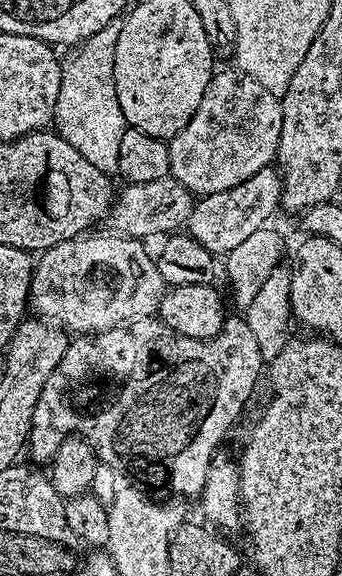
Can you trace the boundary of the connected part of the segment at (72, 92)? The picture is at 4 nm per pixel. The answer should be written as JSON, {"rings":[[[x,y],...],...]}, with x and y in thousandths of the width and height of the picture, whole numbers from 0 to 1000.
{"rings":[[[333,31],[295,56],[260,63],[228,82],[208,102],[181,109],[178,153],[161,182],[158,231],[175,233],[272,292],[295,292],[316,306],[345,304],[342,278],[354,259],[354,236],[374,224],[354,181],[342,181],[336,151],[336,78],[354,63],[360,31]]]}

